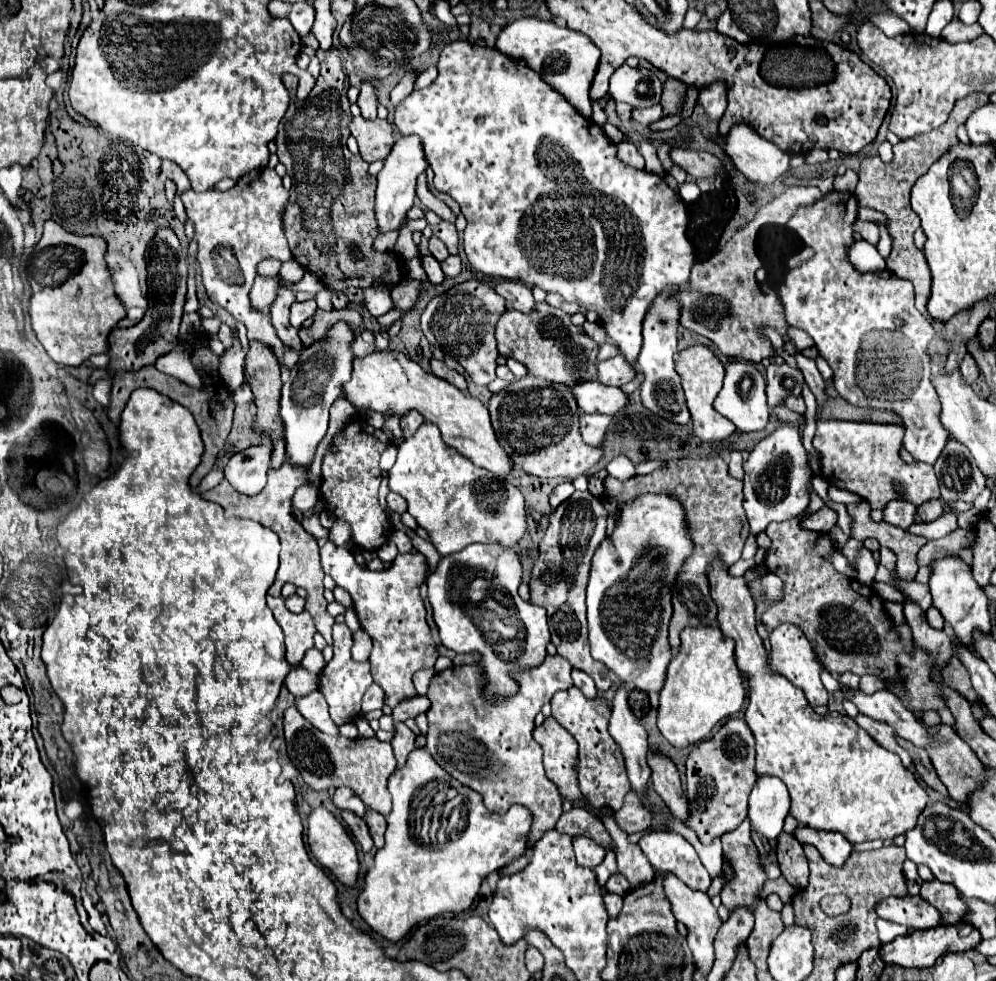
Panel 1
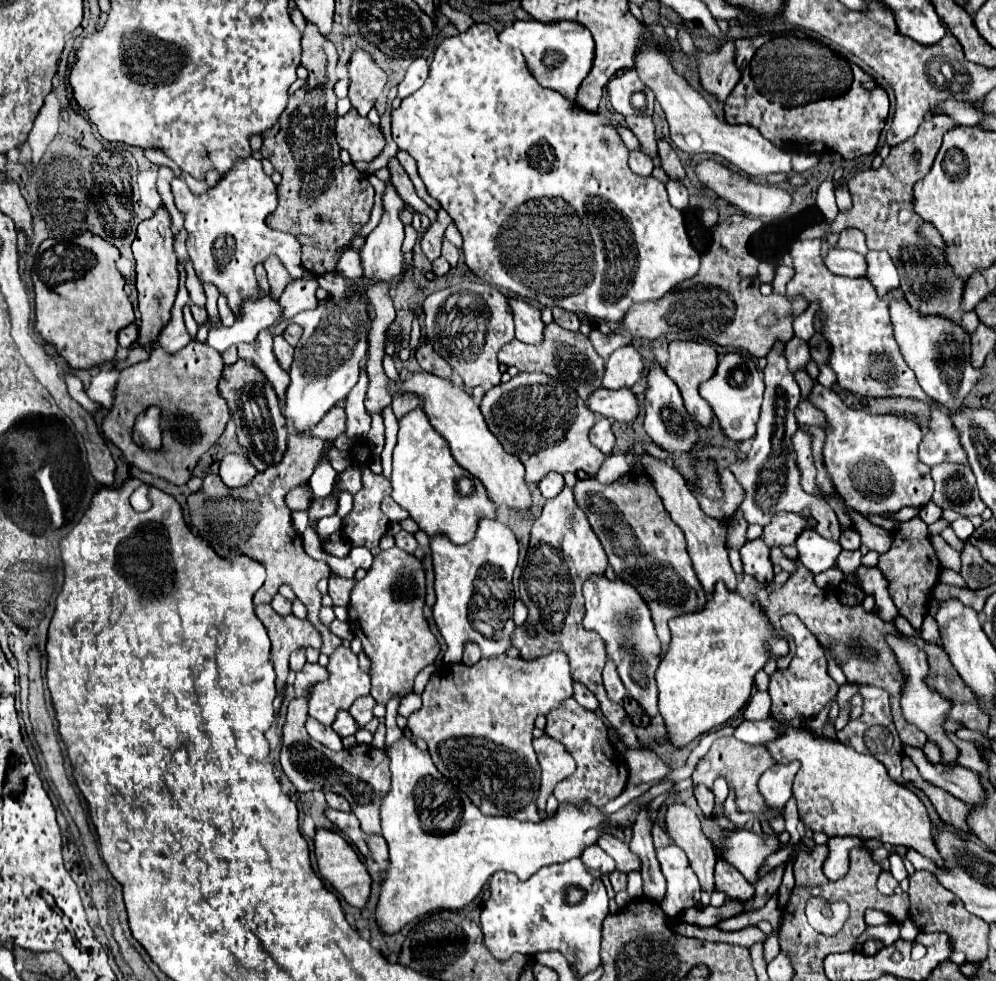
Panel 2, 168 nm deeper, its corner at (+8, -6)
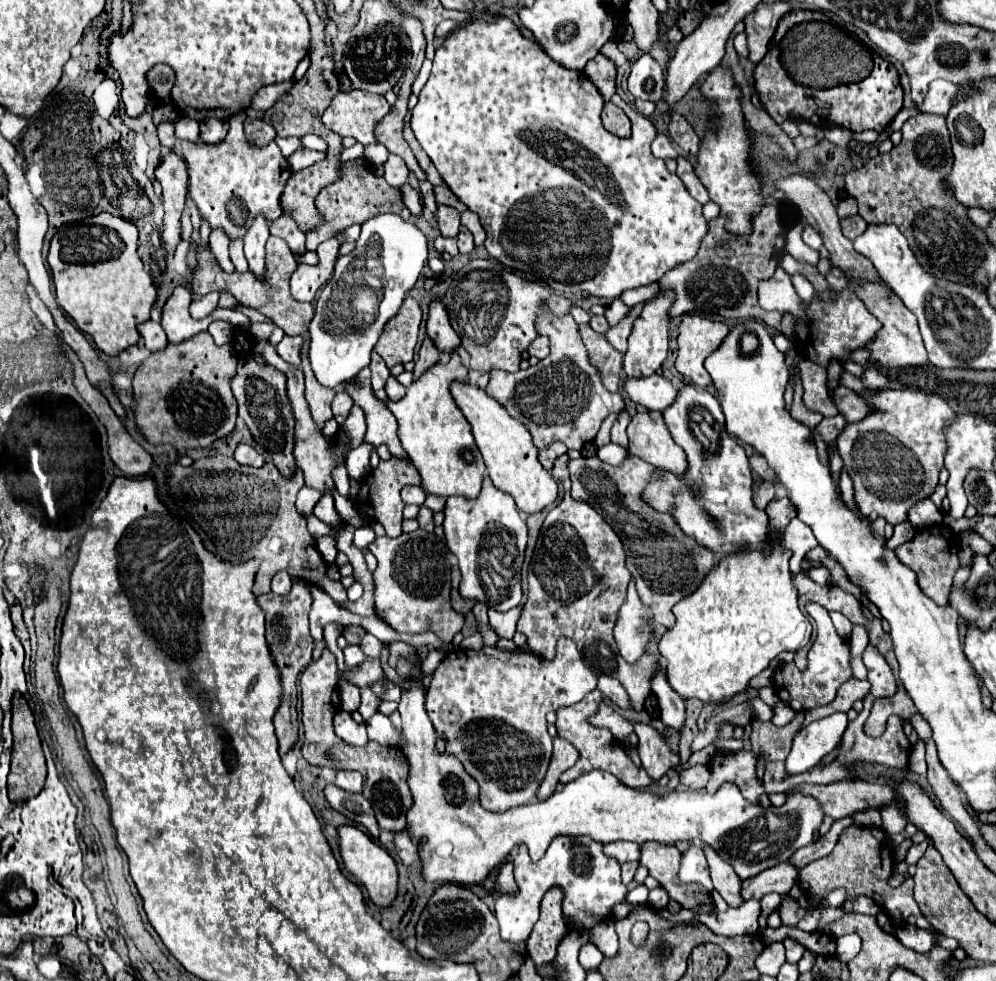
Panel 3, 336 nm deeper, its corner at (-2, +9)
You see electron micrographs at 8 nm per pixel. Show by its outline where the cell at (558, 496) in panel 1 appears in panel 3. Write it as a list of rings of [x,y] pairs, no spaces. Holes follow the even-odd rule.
[[[553,443],[553,445],[549,445],[547,449],[541,449],[539,451],[539,461],[541,461],[541,465],[547,469],[547,471],[551,471],[553,469],[553,463],[555,463],[555,459],[557,457],[561,457],[563,453],[567,453],[567,447],[563,445],[563,443]]]

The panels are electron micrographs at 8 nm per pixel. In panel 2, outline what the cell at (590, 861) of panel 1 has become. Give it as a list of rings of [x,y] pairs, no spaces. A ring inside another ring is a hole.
[[[589,846],[583,854],[581,854],[581,862],[593,870],[593,872],[599,872],[599,874],[611,874],[615,872],[615,860],[605,854],[599,846]]]

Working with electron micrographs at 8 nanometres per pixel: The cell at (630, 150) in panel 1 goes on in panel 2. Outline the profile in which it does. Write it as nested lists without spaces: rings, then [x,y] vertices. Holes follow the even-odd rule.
[[[631,152],[631,156],[629,156],[629,166],[631,166],[631,170],[633,170],[635,174],[639,174],[639,176],[651,176],[651,172],[653,172],[653,162],[651,162],[651,158],[649,158],[647,154],[643,154],[643,152]]]

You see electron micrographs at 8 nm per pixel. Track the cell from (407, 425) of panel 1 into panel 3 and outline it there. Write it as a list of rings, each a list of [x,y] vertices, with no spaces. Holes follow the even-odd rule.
[[[425,337],[421,351],[419,351],[419,359],[417,359],[415,369],[413,369],[413,381],[417,381],[427,369],[431,369],[437,363],[439,363],[439,351],[435,349],[435,345],[431,345],[431,339]]]

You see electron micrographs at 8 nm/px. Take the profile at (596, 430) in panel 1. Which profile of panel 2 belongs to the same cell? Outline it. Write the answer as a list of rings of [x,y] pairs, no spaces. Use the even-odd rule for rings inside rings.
[[[597,418],[595,426],[591,428],[591,436],[589,438],[603,454],[611,454],[611,450],[615,446],[615,436],[611,432],[611,420]]]

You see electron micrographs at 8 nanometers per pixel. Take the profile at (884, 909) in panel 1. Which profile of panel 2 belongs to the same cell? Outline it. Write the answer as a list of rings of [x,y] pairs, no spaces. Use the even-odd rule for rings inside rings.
[[[867,910],[865,912],[865,922],[867,926],[879,926],[879,924],[889,924],[891,918],[883,912],[877,912],[877,910]]]

